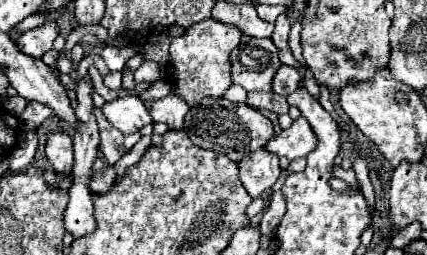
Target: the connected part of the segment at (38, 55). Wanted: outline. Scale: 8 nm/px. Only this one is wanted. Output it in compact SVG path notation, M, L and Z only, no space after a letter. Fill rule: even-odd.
M52 21L52 23L46 23L42 27L36 27L32 31L26 31L20 37L18 47L26 55L30 55L34 59L42 59L42 55L52 49L56 37L58 37L58 25Z

